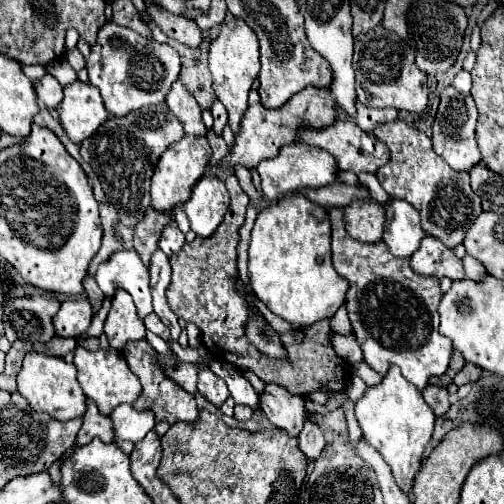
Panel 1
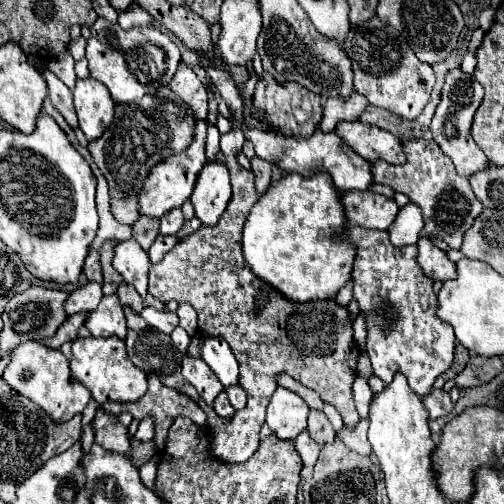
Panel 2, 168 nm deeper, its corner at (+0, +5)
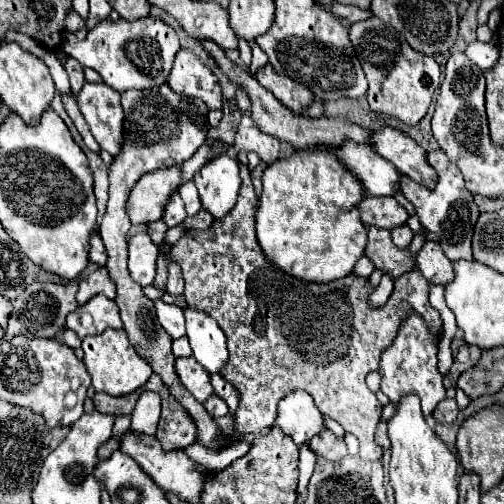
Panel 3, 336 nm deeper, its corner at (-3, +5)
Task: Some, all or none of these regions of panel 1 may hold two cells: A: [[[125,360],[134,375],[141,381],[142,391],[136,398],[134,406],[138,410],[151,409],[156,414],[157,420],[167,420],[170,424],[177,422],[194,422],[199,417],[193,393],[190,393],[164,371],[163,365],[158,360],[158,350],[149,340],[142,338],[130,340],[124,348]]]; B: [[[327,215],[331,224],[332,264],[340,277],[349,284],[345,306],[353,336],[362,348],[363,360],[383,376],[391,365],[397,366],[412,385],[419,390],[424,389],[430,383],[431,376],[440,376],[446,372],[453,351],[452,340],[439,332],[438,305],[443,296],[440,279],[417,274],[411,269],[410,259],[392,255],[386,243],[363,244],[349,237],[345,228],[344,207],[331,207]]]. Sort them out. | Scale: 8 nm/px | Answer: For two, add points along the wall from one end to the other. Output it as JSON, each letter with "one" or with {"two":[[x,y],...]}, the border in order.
{"A":"one","B":"one"}

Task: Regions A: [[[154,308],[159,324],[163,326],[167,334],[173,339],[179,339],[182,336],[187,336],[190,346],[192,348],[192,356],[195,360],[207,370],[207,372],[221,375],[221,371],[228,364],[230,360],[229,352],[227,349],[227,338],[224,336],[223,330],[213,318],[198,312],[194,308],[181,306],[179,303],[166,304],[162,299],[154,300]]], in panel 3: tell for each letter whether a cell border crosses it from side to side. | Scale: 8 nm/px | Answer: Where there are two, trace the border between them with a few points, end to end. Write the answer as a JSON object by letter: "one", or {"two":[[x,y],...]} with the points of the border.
{"A":{"two":[[184,308],[183,317],[186,335]]}}

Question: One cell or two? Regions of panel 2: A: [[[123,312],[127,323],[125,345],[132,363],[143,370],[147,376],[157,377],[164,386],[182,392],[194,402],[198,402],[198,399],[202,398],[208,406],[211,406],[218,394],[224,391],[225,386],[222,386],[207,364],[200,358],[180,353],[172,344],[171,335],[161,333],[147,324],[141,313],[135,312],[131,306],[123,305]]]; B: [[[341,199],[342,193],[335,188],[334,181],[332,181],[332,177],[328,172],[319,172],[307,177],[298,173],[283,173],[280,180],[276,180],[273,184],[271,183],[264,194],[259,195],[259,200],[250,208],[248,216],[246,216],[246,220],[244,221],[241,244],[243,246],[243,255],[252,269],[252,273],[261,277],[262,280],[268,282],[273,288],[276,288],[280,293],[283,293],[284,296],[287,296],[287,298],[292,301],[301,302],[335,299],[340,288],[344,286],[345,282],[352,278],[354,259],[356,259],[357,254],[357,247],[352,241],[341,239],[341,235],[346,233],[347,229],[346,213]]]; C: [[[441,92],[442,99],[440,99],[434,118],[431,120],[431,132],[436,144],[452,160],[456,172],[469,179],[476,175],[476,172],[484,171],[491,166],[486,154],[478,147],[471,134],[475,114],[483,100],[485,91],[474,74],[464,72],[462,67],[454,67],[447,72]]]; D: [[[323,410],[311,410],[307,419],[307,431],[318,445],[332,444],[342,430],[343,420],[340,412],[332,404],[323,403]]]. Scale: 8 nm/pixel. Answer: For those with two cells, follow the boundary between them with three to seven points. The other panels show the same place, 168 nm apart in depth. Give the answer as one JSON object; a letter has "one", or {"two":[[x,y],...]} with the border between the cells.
{"A":{"two":[[184,354],[180,360],[181,375],[197,391],[199,397]]},"B":"one","C":"one","D":{"two":[[321,411],[329,422],[336,434]]}}

